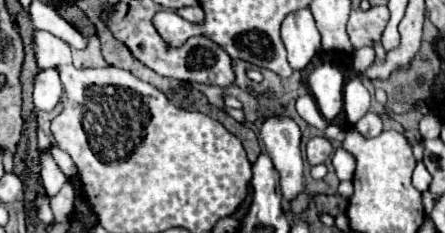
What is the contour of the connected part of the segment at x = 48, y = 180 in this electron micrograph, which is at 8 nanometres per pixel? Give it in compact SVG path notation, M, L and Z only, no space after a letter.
M50 151L40 153L40 165L42 165L42 185L44 185L46 193L48 193L48 197L54 197L60 191L60 187L64 185L66 177L58 169L58 165L54 163Z

